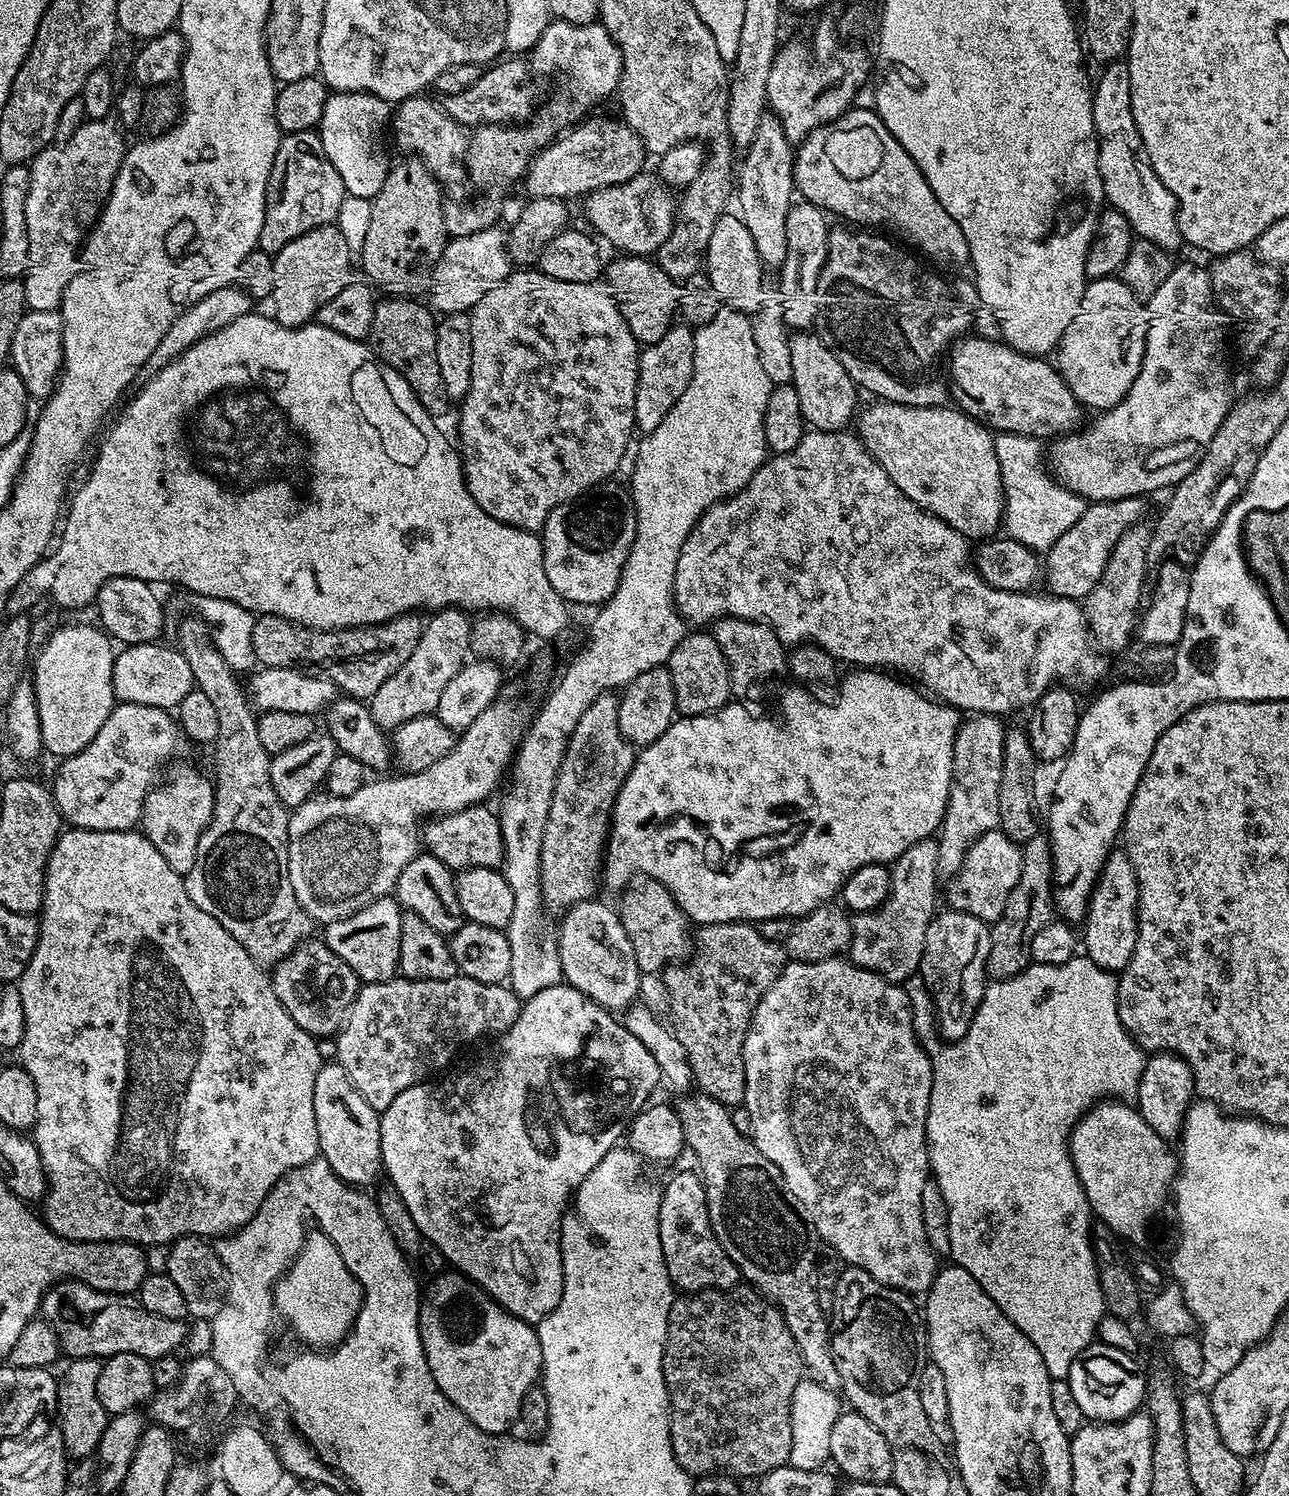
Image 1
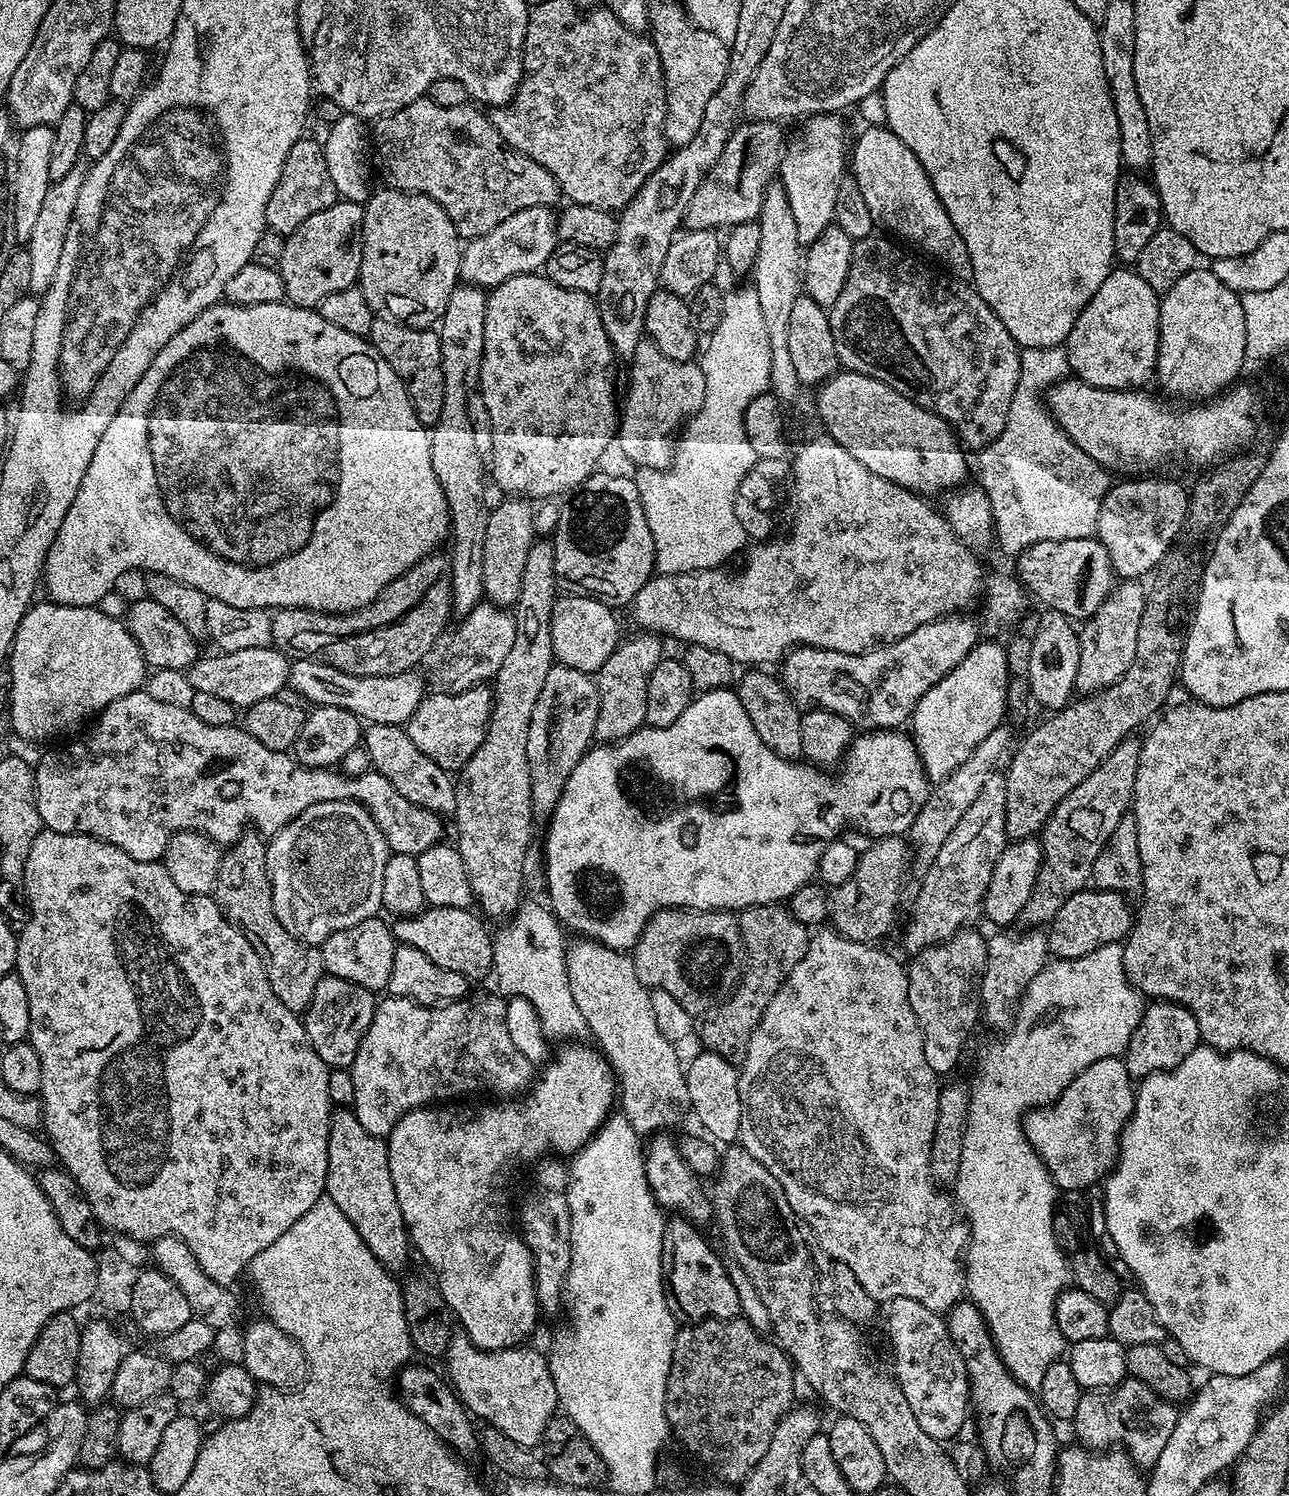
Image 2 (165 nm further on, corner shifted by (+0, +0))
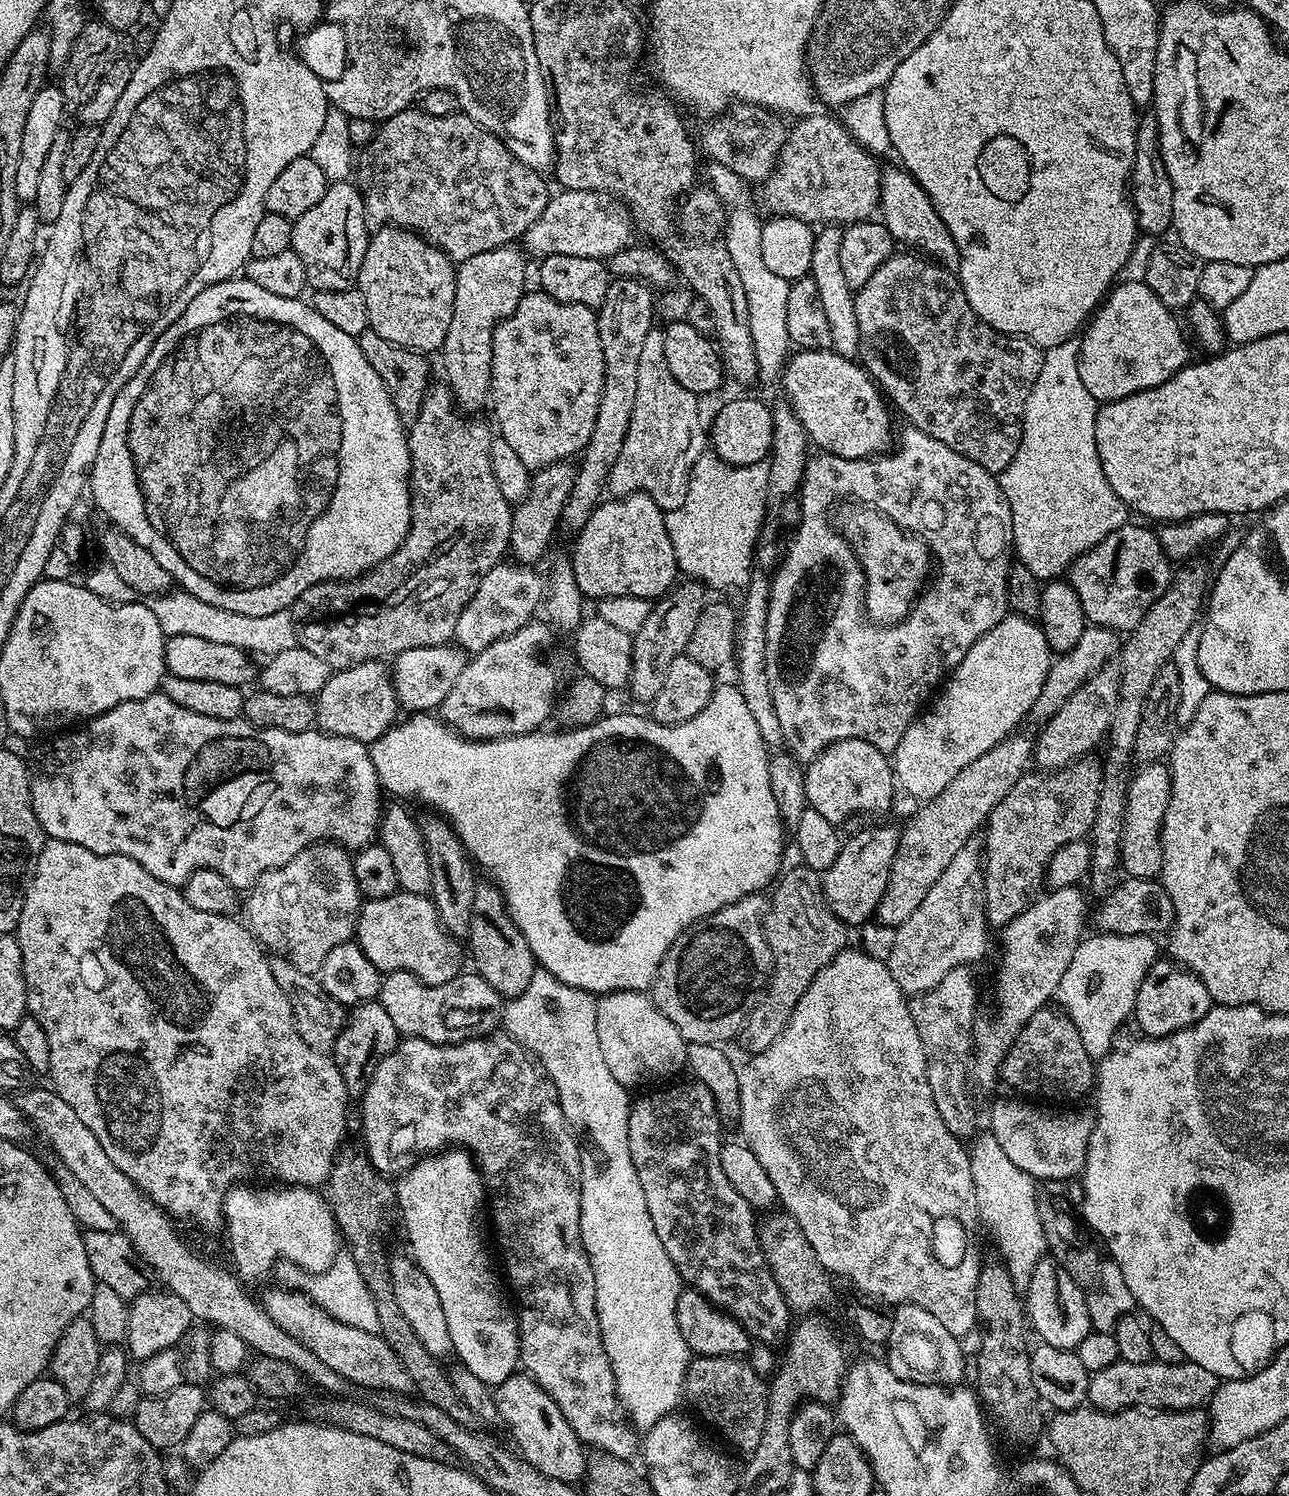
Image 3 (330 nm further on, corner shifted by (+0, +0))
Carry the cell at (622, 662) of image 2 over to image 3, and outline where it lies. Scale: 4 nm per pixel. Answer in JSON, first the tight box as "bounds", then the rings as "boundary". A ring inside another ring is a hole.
{"bounds":[626,578,706,702],"boundary":[[[691,578],[683,582],[677,583],[653,603],[652,613],[632,636],[632,669],[628,675],[626,688],[627,691],[632,691],[632,696],[636,700],[651,702],[658,694],[658,690],[662,690],[666,670],[670,670],[670,662],[685,655],[690,634],[694,634],[694,626],[698,626],[698,614],[702,614],[706,603],[705,585]]]}

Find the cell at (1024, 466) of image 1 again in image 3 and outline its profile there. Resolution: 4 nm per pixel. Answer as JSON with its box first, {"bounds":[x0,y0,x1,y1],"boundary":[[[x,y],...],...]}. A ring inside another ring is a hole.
{"bounds":[998,338,1130,582],"boundary":[[[1073,338],[1043,349],[1042,370],[1038,370],[1038,378],[1034,378],[1034,386],[1024,403],[1024,415],[1020,418],[1018,450],[1010,466],[998,476],[1002,494],[1006,494],[1006,502],[1010,502],[1011,547],[1014,556],[1016,552],[1015,559],[1041,582],[1057,579],[1076,557],[1102,542],[1106,534],[1118,530],[1118,526],[1130,516],[1129,509],[1125,508],[1118,494],[1114,494],[1110,482],[1106,482],[1106,474],[1102,474],[1096,445],[1098,402],[1078,375],[1076,351],[1079,348],[1079,339]]]}

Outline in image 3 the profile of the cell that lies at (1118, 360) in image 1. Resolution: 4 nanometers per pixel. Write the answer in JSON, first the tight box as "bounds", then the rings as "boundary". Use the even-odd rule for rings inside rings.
{"bounds":[1076,280,1189,402],"boundary":[[[1143,280],[1117,283],[1109,291],[1079,333],[1080,348],[1076,351],[1078,375],[1097,402],[1121,400],[1135,392],[1162,386],[1162,382],[1189,363],[1188,344],[1180,333],[1179,322],[1172,316],[1175,316],[1173,309],[1162,306],[1158,294],[1154,294]]]}

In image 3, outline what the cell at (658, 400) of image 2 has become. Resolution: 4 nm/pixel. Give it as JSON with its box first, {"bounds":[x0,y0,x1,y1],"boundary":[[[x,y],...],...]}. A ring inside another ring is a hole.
{"bounds":[607,326,706,512],"boundary":[[[653,326],[646,334],[638,362],[638,390],[634,397],[634,414],[630,414],[630,430],[626,430],[626,442],[622,442],[622,454],[614,462],[614,470],[608,479],[607,491],[613,497],[629,496],[635,492],[645,492],[664,512],[673,512],[682,502],[686,502],[688,476],[694,462],[706,452],[706,420],[700,417],[701,401],[670,374],[666,362],[666,338],[663,327]]]}

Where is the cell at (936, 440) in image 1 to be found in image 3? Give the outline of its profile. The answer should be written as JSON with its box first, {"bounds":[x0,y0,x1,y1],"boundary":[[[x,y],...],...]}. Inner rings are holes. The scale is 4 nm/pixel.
{"bounds":[783,348,894,460],"boundary":[[[818,348],[796,350],[789,355],[785,363],[783,380],[784,392],[788,395],[785,396],[786,403],[792,407],[798,422],[802,422],[809,441],[819,451],[829,452],[847,460],[866,460],[869,456],[881,455],[893,447],[894,428],[892,432],[892,416],[888,413],[889,405],[876,381],[855,359]]]}

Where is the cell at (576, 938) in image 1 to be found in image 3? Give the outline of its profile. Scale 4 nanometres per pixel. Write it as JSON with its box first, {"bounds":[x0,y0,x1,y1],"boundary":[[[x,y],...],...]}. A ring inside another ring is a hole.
{"bounds":[595,991,687,1088],"boundary":[[[616,991],[601,995],[597,999],[595,1026],[602,1058],[614,1080],[624,1087],[634,1088],[685,1069],[687,1041],[647,993]]]}

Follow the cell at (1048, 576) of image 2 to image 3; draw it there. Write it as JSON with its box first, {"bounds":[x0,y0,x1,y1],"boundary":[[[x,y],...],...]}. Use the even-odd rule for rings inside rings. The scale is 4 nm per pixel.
{"bounds":[1066,522,1174,634],"boundary":[[[1125,522],[1102,542],[1072,561],[1066,579],[1082,602],[1084,619],[1089,625],[1110,628],[1117,634],[1127,634],[1142,622],[1146,610],[1162,598],[1174,575],[1173,561],[1162,550],[1159,537],[1143,523]]]}

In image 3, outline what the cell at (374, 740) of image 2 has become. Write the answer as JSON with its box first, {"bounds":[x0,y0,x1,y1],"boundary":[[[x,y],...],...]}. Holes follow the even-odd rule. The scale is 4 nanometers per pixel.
{"bounds":[418,814,478,938],"boundary":[[[439,814],[427,815],[419,817],[418,823],[430,862],[430,899],[438,910],[438,918],[444,929],[454,937],[464,938],[470,930],[474,894],[478,887],[478,879],[476,880],[475,874],[472,873],[474,864],[452,825]]]}

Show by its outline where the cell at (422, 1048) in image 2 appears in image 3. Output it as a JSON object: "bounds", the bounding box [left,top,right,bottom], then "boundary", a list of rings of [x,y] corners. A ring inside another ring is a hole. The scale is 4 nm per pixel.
{"bounds":[359,1030,638,1459],"boundary":[[[503,1030],[474,1040],[463,1040],[457,1044],[435,1044],[426,1042],[417,1036],[401,1039],[396,1048],[374,1070],[364,1095],[359,1101],[360,1120],[364,1123],[363,1151],[368,1153],[370,1162],[376,1169],[385,1174],[399,1174],[416,1165],[421,1156],[444,1151],[449,1146],[463,1148],[472,1153],[476,1167],[484,1177],[485,1189],[490,1193],[490,1212],[492,1208],[492,1224],[496,1227],[496,1240],[500,1243],[500,1252],[504,1255],[502,1272],[506,1277],[507,1287],[512,1287],[515,1307],[518,1309],[520,1322],[520,1364],[527,1375],[534,1377],[538,1386],[558,1402],[558,1410],[566,1414],[566,1422],[574,1430],[574,1434],[585,1445],[601,1452],[609,1452],[620,1459],[633,1459],[638,1452],[638,1436],[633,1425],[626,1419],[626,1413],[620,1406],[616,1393],[614,1370],[610,1366],[610,1358],[602,1346],[602,1334],[598,1326],[598,1310],[596,1309],[596,1291],[594,1290],[594,1270],[588,1261],[586,1250],[580,1237],[580,1145],[577,1137],[568,1126],[567,1118],[562,1114],[562,1106],[556,1099],[553,1089],[546,1083],[541,1069],[530,1059],[529,1053],[516,1039]]]}

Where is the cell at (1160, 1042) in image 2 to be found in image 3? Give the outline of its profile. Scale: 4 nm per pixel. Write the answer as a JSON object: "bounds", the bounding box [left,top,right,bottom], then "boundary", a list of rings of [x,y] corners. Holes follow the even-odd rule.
{"bounds":[1134,958,1214,1038],"boundary":[[[1168,958],[1157,959],[1151,970],[1142,978],[1142,986],[1136,995],[1134,1021],[1148,1038],[1169,1036],[1178,1030],[1198,1023],[1214,1007],[1210,992],[1193,972],[1181,968]]]}

